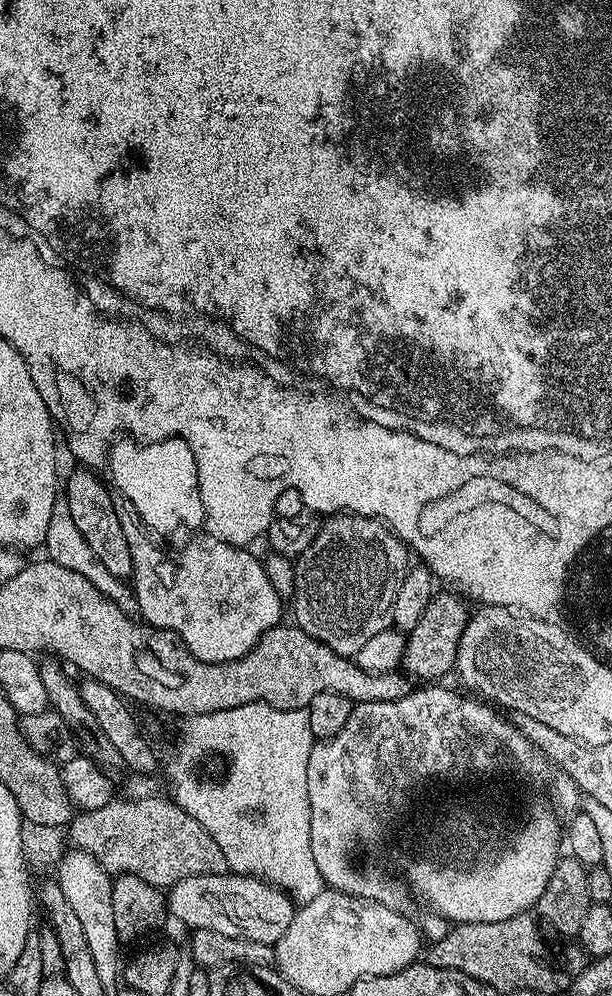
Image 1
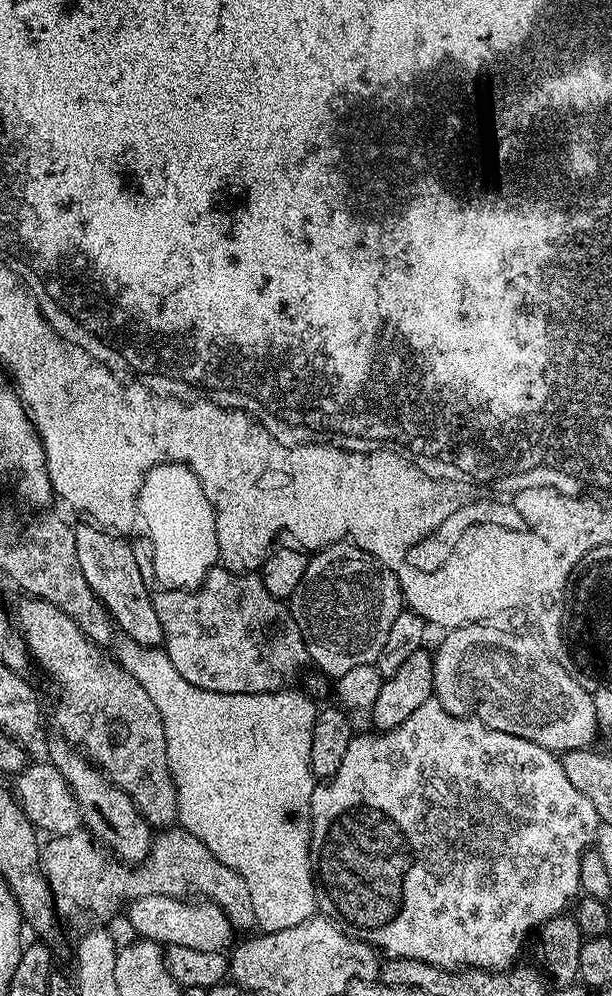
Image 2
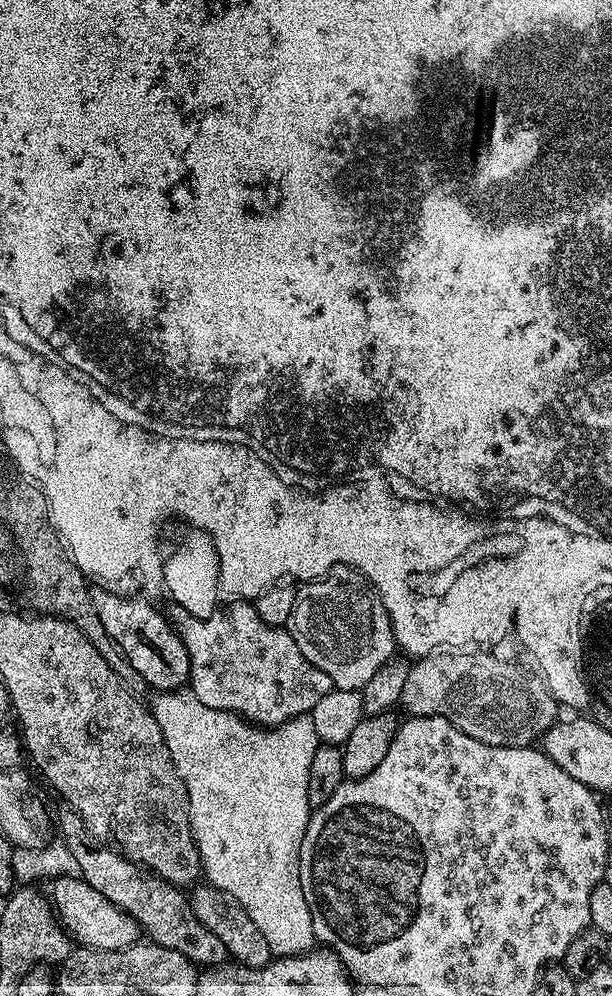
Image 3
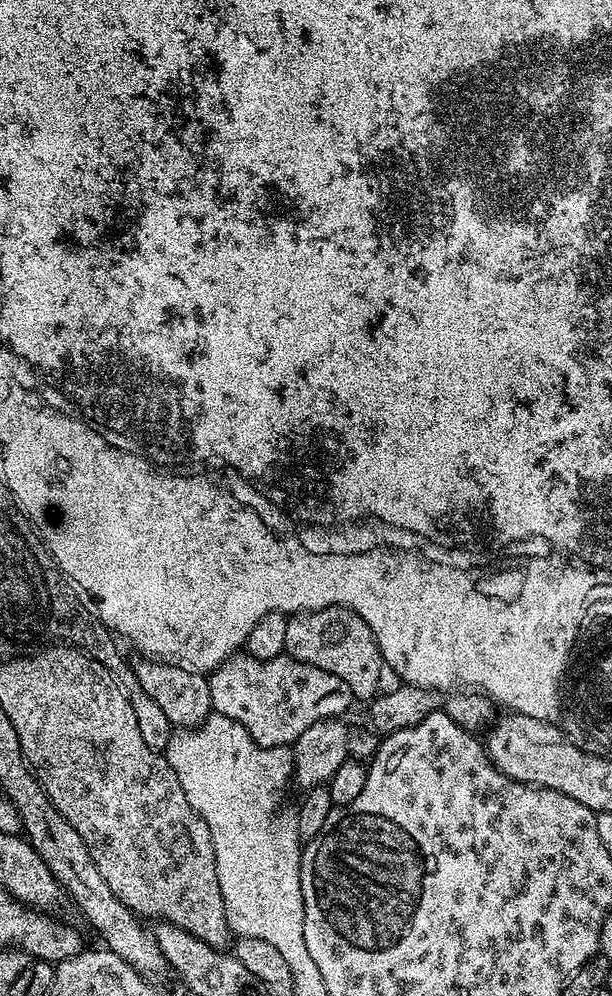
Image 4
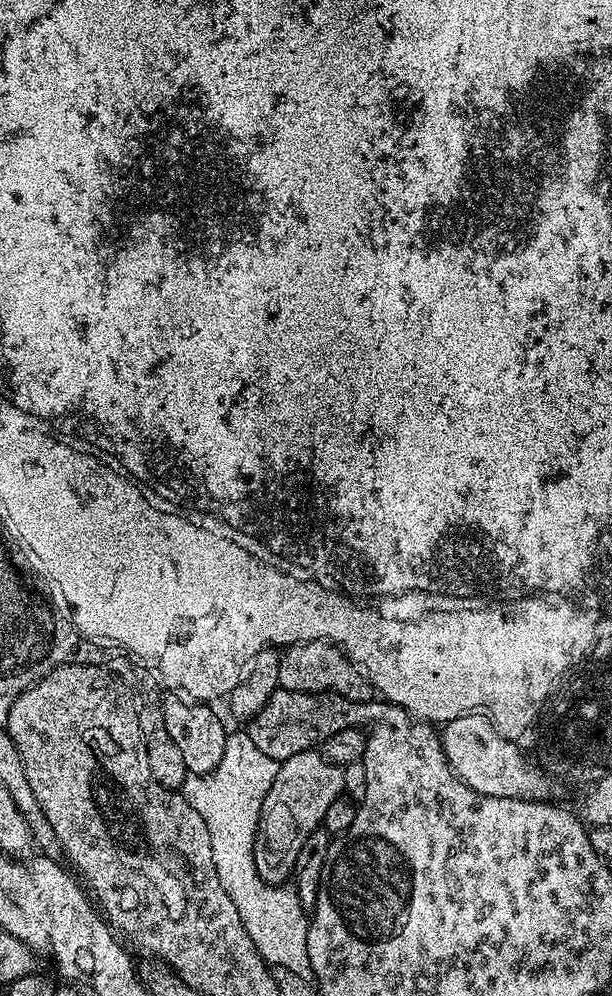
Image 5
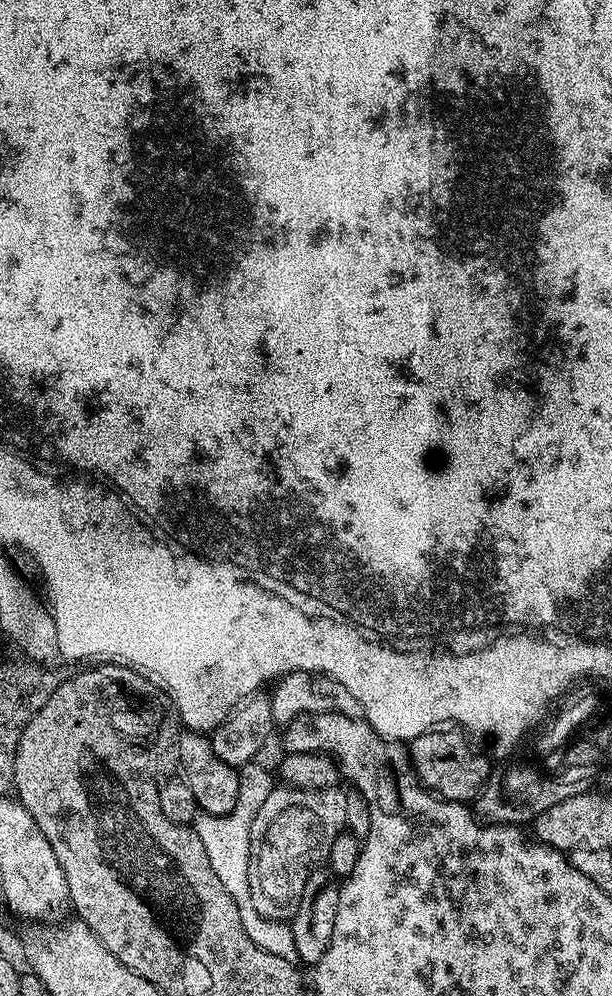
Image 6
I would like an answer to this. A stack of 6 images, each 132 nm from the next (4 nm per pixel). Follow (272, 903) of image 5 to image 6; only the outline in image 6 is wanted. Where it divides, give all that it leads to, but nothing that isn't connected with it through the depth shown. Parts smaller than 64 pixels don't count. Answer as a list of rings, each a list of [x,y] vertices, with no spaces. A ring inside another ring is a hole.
[[[260,762],[245,764],[239,769],[238,775],[240,785],[234,808],[225,816],[211,816],[200,812],[194,820],[194,827],[198,838],[202,838],[202,846],[206,849],[206,858],[210,858],[210,866],[214,866],[214,874],[218,874],[218,882],[226,886],[226,894],[230,894],[230,898],[234,898],[238,906],[238,914],[242,918],[246,934],[250,934],[250,938],[262,950],[292,960],[296,951],[291,927],[278,920],[262,918],[262,914],[254,910],[254,904],[250,902],[250,886],[246,874],[250,854],[250,826],[254,822],[254,814],[258,814],[262,802],[266,802],[266,798],[272,793],[274,781]]]

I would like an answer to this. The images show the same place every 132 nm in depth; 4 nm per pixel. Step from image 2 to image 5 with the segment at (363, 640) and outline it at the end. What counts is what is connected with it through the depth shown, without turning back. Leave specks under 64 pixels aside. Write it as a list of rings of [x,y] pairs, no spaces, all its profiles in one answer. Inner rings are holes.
[[[311,640],[308,644],[294,644],[283,649],[278,666],[280,688],[291,692],[335,694],[346,700],[368,702],[373,699],[372,681],[348,659],[346,653],[331,642]]]

